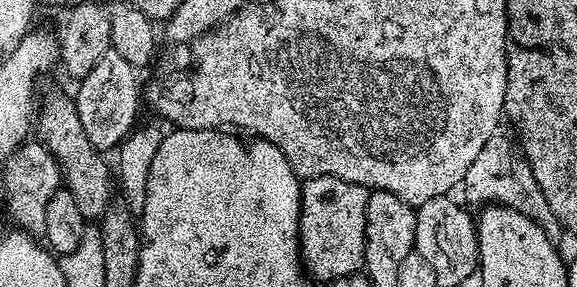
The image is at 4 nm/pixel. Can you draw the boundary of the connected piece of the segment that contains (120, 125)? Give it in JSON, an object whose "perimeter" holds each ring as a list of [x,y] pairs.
{"perimeter":[[[110,50],[103,54],[103,58],[99,58],[99,62],[95,62],[95,66],[91,66],[87,75],[80,77],[78,84],[81,85],[78,86],[77,92],[75,91],[79,122],[83,122],[83,130],[87,130],[91,146],[95,146],[102,154],[108,153],[108,148],[116,149],[138,123],[137,107],[143,104],[143,92],[140,87],[137,89],[137,76],[139,76],[138,69],[133,68],[131,62],[123,58],[123,54]]]}

